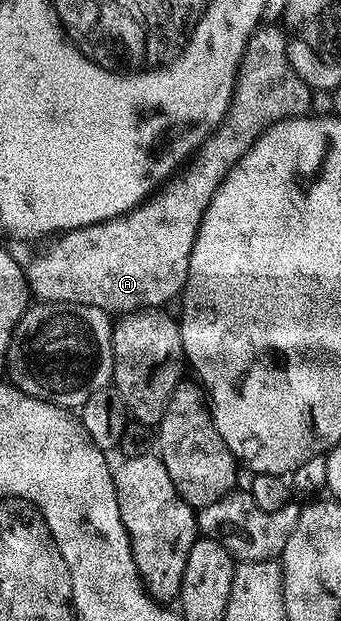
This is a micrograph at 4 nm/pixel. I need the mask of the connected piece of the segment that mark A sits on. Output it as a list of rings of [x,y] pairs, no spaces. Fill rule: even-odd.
[[[261,25],[256,28],[256,31],[248,39],[248,44],[244,50],[244,55],[240,58],[240,65],[236,68],[235,83],[232,86],[231,99],[227,104],[227,111],[223,115],[223,119],[211,135],[196,148],[194,154],[161,186],[159,189],[152,192],[144,202],[139,203],[127,215],[119,215],[113,219],[107,219],[101,223],[94,225],[86,225],[79,227],[73,231],[65,231],[55,240],[49,251],[41,253],[37,259],[32,259],[26,266],[26,287],[29,292],[32,291],[37,296],[37,300],[46,303],[77,303],[78,305],[86,305],[87,307],[97,307],[103,311],[111,313],[113,316],[119,317],[130,311],[143,311],[145,309],[160,309],[168,303],[172,298],[179,296],[183,292],[186,281],[188,280],[188,270],[190,269],[190,253],[194,249],[194,237],[198,237],[198,225],[202,221],[202,217],[206,213],[206,205],[210,205],[210,201],[214,197],[214,193],[218,189],[220,182],[226,177],[226,173],[230,173],[230,169],[236,162],[241,159],[250,149],[250,145],[254,145],[254,141],[264,132],[267,127],[274,125],[283,119],[297,118],[309,110],[308,107],[312,103],[313,92],[310,90],[307,83],[304,83],[298,77],[298,73],[290,65],[288,60],[288,39],[285,32],[279,31],[276,25]]]

